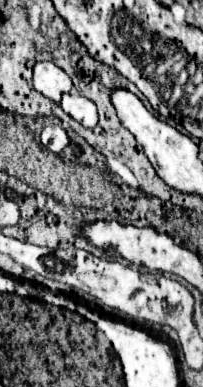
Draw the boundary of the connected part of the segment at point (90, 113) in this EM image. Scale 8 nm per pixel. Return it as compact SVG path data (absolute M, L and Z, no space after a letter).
M66 94L66 96L62 96L60 106L62 106L62 110L66 114L70 114L76 122L80 122L86 128L92 128L92 126L98 124L96 106L88 98L84 98L80 94Z

